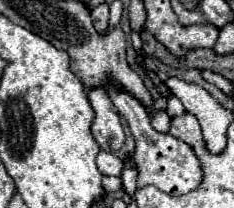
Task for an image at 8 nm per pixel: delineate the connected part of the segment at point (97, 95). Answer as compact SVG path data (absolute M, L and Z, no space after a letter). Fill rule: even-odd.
M103 87L89 89L89 103L95 111L91 133L103 151L117 151L125 143L125 133L119 115L113 109L113 103Z

